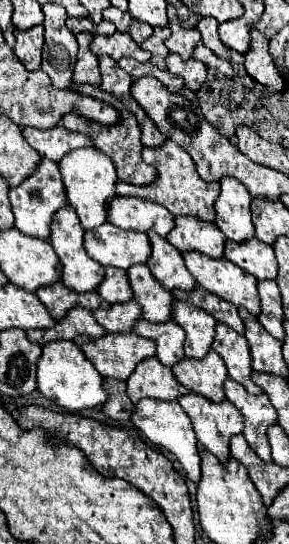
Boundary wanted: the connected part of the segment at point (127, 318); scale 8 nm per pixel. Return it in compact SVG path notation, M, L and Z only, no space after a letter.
M136 301L110 305L110 309L96 309L94 319L108 331L132 331L132 325L142 319L142 307Z

